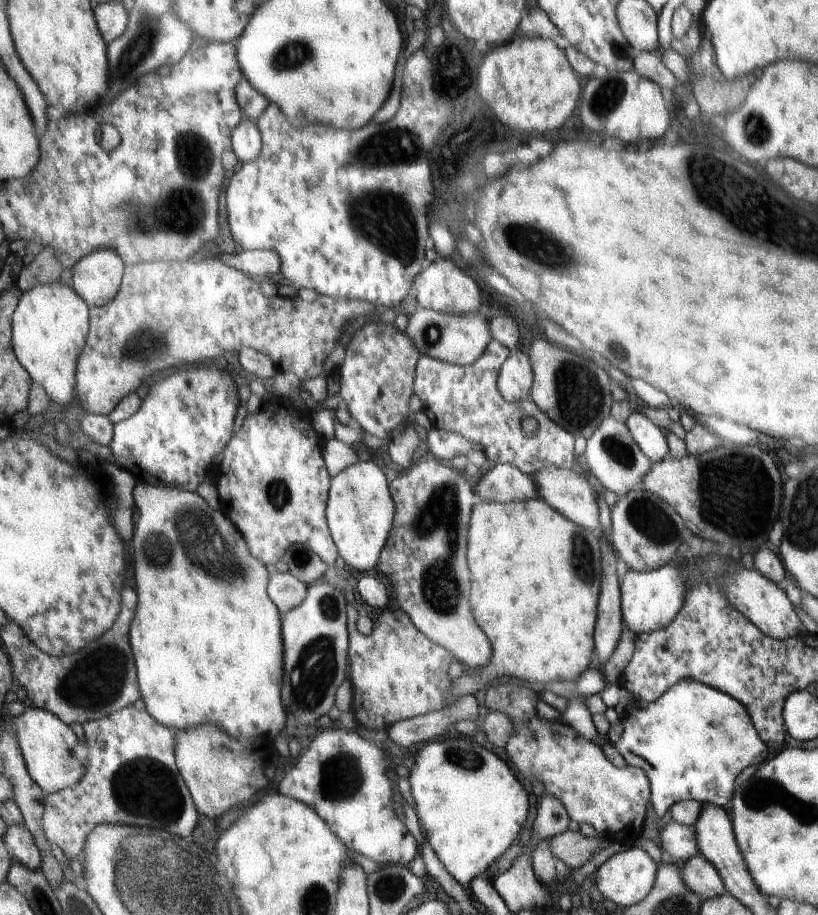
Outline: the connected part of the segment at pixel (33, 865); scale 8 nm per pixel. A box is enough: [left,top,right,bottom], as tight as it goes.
[4,823,43,870]

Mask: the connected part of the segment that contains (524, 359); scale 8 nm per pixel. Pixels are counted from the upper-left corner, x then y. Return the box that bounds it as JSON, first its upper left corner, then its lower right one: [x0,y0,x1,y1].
[499,351,533,403]

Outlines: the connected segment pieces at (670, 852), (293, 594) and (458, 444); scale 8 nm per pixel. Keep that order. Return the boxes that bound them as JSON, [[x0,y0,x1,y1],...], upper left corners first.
[[657,821,699,866],[268,571,308,615],[425,426,474,463]]

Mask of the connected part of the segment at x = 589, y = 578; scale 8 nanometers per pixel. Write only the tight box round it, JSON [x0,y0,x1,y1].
[451,498,601,696]

